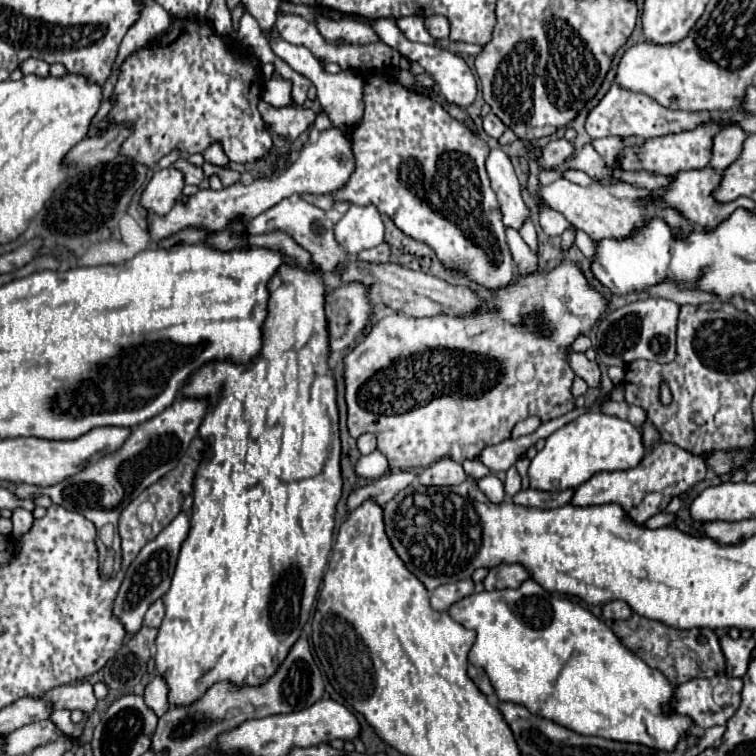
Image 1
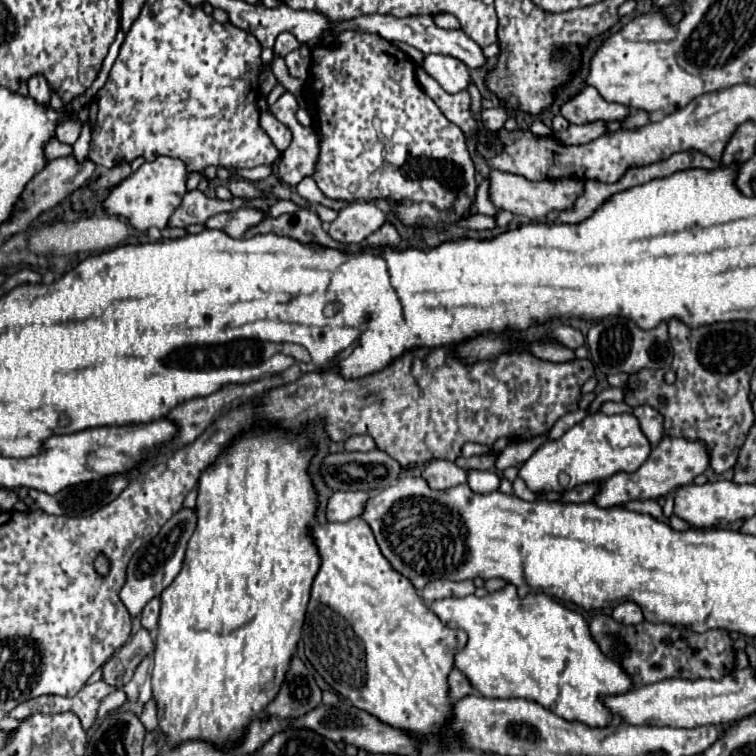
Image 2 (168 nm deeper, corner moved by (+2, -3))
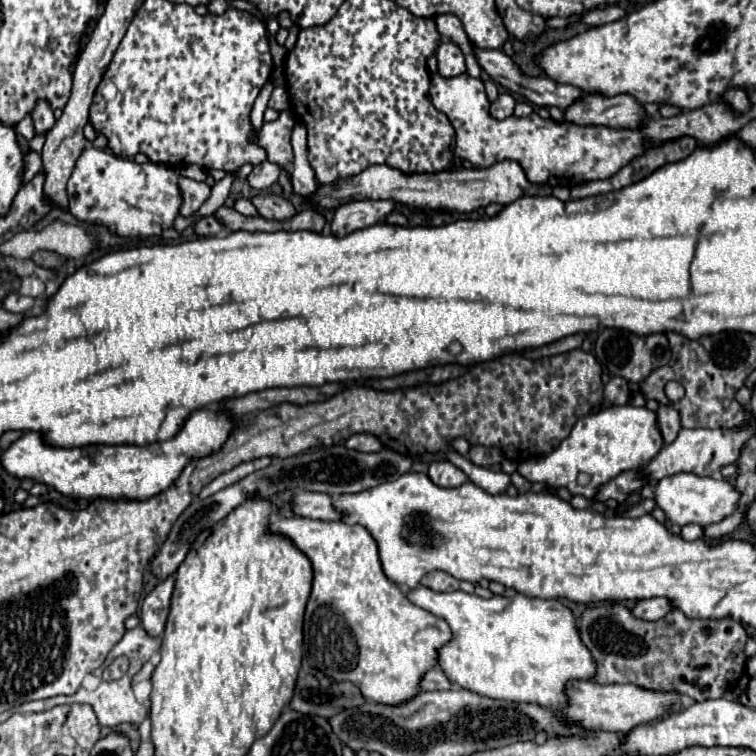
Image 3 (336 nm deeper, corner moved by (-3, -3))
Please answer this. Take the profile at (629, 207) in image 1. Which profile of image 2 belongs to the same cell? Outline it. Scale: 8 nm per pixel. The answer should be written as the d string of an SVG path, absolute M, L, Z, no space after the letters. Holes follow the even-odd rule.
M491 170L489 178L491 178L491 200L493 200L493 204L501 210L509 210L513 214L527 216L529 220L543 220L545 214L551 210L557 210L557 212L571 210L575 200L585 192L585 184L577 178L531 182L531 180L525 180L523 176L505 174L499 170Z

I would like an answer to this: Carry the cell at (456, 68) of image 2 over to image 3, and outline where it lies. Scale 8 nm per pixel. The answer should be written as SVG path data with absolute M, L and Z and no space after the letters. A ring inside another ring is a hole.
M442 42L438 46L438 72L440 76L448 78L448 76L458 76L466 72L466 64L464 64L464 54L458 48L458 44L454 42Z

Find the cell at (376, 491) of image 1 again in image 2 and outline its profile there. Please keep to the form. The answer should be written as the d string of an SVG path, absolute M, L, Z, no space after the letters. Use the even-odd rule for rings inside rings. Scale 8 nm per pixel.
M367 490L355 492L335 492L327 504L327 520L329 522L347 522L365 512L365 502L371 498Z

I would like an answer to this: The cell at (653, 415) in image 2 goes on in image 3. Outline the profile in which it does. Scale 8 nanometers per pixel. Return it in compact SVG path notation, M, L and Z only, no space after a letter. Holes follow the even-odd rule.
M660 406L656 414L658 414L658 426L660 426L660 432L664 436L664 442L672 444L682 428L678 410L674 410L672 406Z

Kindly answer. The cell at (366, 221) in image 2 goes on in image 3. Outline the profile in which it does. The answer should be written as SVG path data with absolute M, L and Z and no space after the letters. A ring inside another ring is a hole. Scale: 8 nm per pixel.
M360 200L342 204L340 210L334 212L334 220L330 224L332 234L348 236L356 230L384 222L392 210L394 210L392 200Z

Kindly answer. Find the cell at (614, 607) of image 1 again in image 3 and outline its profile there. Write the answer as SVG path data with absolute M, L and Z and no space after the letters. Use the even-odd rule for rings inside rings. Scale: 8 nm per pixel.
M648 598L648 600L640 600L632 612L642 620L660 620L670 610L674 610L674 606L668 598Z

